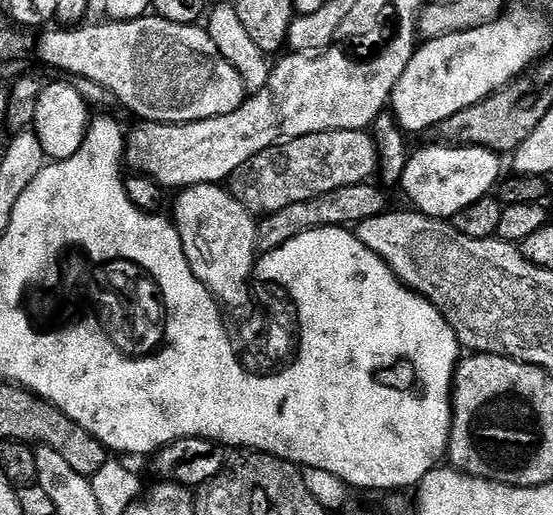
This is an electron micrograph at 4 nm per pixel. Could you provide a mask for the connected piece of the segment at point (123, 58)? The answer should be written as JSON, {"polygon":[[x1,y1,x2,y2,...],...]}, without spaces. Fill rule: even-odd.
{"polygon":[[146,16,130,22,102,21,102,26,78,25,76,28,56,28,37,46,37,54,49,66,62,70,65,76,86,77,101,84,126,106,135,119,142,122,186,123,209,120,230,114,243,101,241,76,231,63,220,57,206,29,200,25,184,26,165,18]]}

